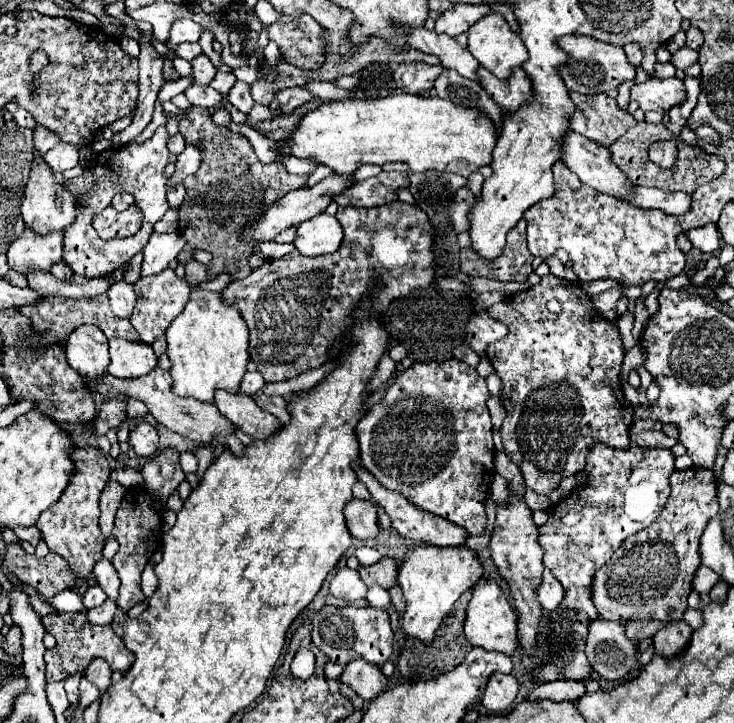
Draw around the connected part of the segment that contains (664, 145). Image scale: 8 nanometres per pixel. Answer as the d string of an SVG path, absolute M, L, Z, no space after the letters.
M662 140L662 142L654 142L650 148L650 160L654 164L672 164L674 156L676 156L676 142L674 140Z

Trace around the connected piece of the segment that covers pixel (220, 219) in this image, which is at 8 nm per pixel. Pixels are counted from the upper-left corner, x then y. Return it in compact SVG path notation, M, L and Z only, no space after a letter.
M190 106L180 114L166 112L180 126L180 134L188 144L198 144L202 150L202 166L196 174L186 178L186 200L180 206L180 232L188 246L206 250L214 256L216 274L228 272L234 280L248 276L248 256L254 252L252 244L240 240L240 230L260 216L260 210L290 190L302 188L306 176L290 174L282 162L262 164L254 154L252 144L230 128L216 126L208 110Z

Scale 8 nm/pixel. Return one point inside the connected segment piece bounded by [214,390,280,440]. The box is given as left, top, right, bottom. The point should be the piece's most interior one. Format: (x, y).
(241, 410)

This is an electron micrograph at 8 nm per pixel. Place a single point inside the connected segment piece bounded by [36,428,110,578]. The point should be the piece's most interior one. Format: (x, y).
(70, 528)

